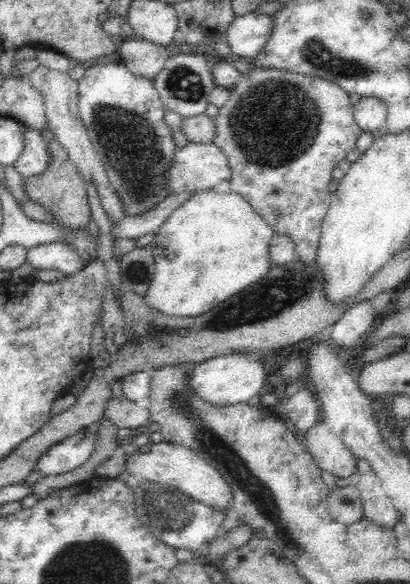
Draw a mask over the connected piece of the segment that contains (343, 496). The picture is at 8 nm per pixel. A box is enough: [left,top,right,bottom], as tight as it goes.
[328,487,365,524]

